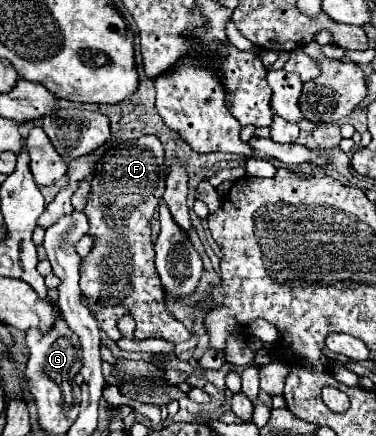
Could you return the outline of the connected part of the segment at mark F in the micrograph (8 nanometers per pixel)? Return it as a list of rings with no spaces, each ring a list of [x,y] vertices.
[[[147,135],[135,141],[119,143],[115,149],[109,149],[101,161],[95,165],[93,181],[91,181],[91,193],[85,207],[85,213],[89,217],[89,235],[97,239],[95,247],[87,257],[81,261],[81,293],[93,307],[93,315],[99,321],[101,329],[107,335],[121,337],[117,321],[123,315],[131,315],[137,323],[134,336],[139,339],[163,339],[173,341],[175,344],[187,341],[191,333],[185,329],[183,323],[179,323],[165,307],[163,301],[163,289],[161,281],[157,277],[155,265],[153,265],[153,243],[151,243],[151,227],[149,221],[165,193],[165,177],[167,177],[167,165],[163,157],[163,145],[155,135]]]

